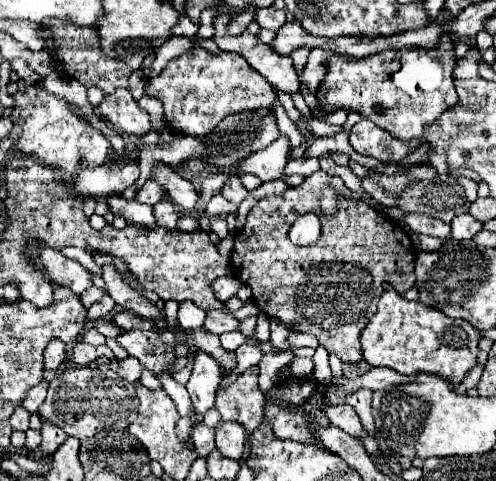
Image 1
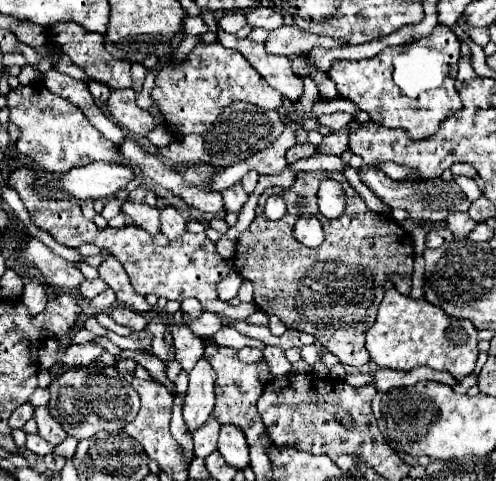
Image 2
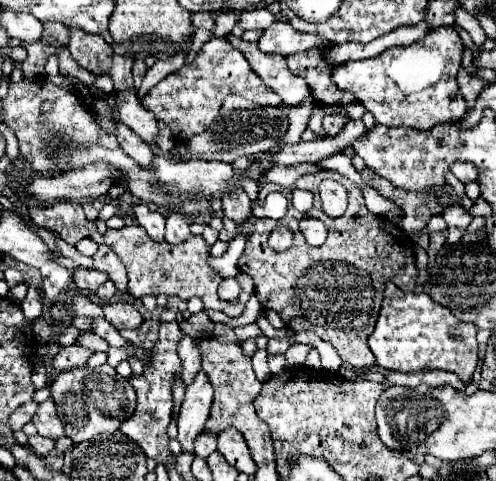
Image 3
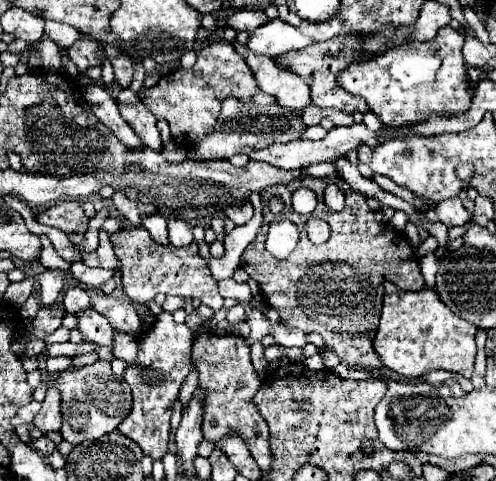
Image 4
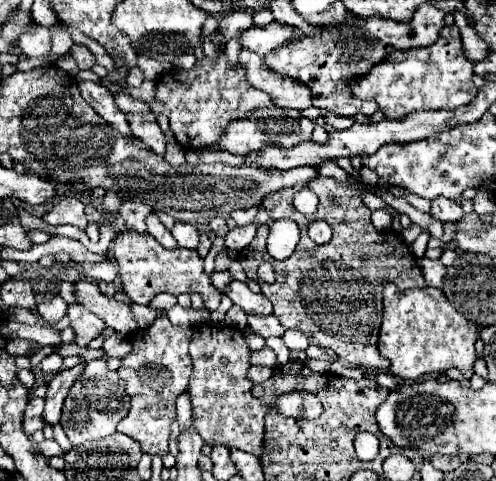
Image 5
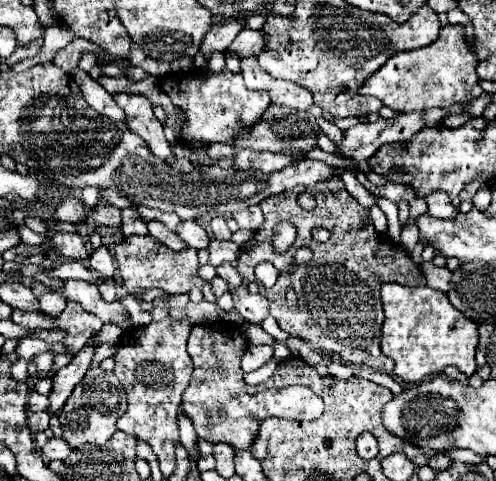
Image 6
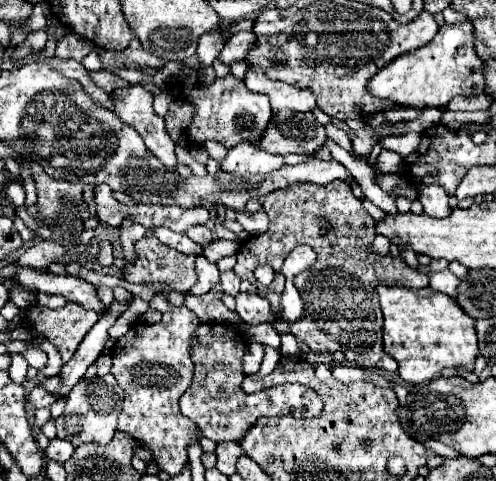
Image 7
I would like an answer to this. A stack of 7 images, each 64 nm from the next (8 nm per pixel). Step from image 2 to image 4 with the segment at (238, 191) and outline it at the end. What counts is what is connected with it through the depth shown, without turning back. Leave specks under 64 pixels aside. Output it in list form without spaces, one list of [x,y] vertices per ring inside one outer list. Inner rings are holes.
[[[244,202],[244,204],[234,204],[234,206],[228,206],[226,208],[226,212],[224,212],[234,224],[246,224],[250,218],[252,218],[252,214],[254,214],[254,208],[252,208],[252,204],[248,204],[248,202]]]

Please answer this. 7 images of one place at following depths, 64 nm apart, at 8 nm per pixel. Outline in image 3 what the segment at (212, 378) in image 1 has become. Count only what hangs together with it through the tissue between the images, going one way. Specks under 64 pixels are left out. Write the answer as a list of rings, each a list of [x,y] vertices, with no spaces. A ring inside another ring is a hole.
[[[200,368],[192,384],[186,386],[182,408],[178,414],[178,442],[184,452],[194,450],[194,440],[204,430],[204,424],[210,416],[210,406],[212,406],[212,384]]]

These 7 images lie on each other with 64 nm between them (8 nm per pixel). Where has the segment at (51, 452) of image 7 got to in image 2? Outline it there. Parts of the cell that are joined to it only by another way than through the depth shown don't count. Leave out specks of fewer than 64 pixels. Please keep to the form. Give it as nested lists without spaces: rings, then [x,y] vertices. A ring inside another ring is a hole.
[[[28,434],[28,438],[26,438],[26,448],[28,448],[30,452],[34,452],[36,456],[46,456],[48,452],[54,450],[54,446],[48,444],[48,442],[46,442],[42,436],[38,436],[38,434]]]

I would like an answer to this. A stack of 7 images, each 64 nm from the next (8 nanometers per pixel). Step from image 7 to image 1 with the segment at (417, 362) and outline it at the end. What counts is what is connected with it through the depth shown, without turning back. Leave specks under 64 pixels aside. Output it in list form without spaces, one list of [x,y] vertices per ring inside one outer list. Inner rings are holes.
[[[392,288],[382,294],[376,314],[360,334],[362,358],[370,366],[386,366],[404,376],[412,376],[418,372],[436,374],[446,378],[454,388],[476,364],[478,340],[480,332],[476,332],[472,324],[448,318],[440,310],[428,308],[420,302],[408,302]]]

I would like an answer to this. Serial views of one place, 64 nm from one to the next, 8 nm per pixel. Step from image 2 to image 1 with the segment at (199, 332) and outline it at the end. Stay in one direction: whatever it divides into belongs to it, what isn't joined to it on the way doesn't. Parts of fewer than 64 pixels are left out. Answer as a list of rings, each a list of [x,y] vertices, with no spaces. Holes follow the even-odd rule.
[[[210,310],[207,312],[203,328],[212,334],[221,335],[224,332],[238,330],[238,320],[223,311]],[[262,313],[256,326],[255,337],[259,341],[270,341],[270,319]],[[290,332],[288,340],[290,340],[290,344],[294,344],[294,346],[310,346],[310,348],[316,348],[316,346],[318,346],[318,340],[316,340],[314,336],[310,336],[310,334]]]

